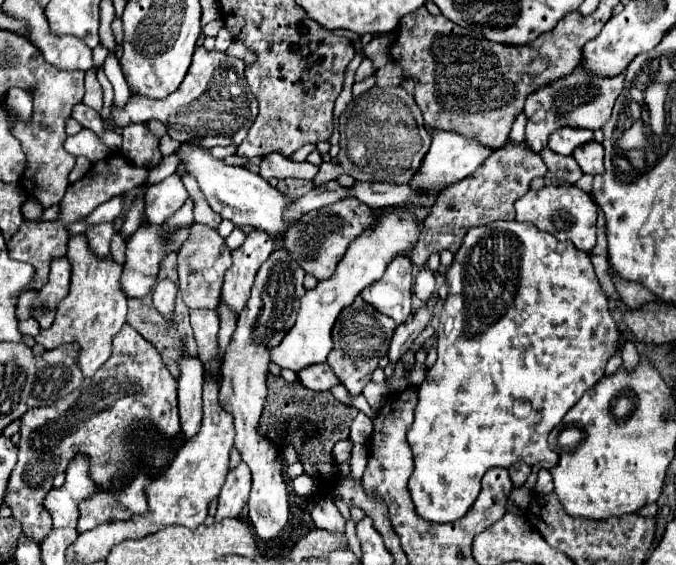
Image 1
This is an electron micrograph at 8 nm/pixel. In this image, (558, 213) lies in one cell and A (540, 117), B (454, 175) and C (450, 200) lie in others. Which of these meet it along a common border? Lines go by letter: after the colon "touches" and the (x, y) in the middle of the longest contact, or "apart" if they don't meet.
A: apart
B: apart
C: touches (515, 201)

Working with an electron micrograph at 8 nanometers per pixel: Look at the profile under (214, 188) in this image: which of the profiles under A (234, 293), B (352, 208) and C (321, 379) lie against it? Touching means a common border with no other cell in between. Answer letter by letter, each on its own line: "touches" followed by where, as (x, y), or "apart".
A: touches (265, 232)
B: touches (287, 230)
C: apart

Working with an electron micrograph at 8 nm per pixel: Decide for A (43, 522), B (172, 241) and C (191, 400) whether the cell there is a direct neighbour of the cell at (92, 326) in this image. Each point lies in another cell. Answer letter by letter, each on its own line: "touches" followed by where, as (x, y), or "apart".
A: touches (110, 354)
B: touches (119, 284)
C: apart

